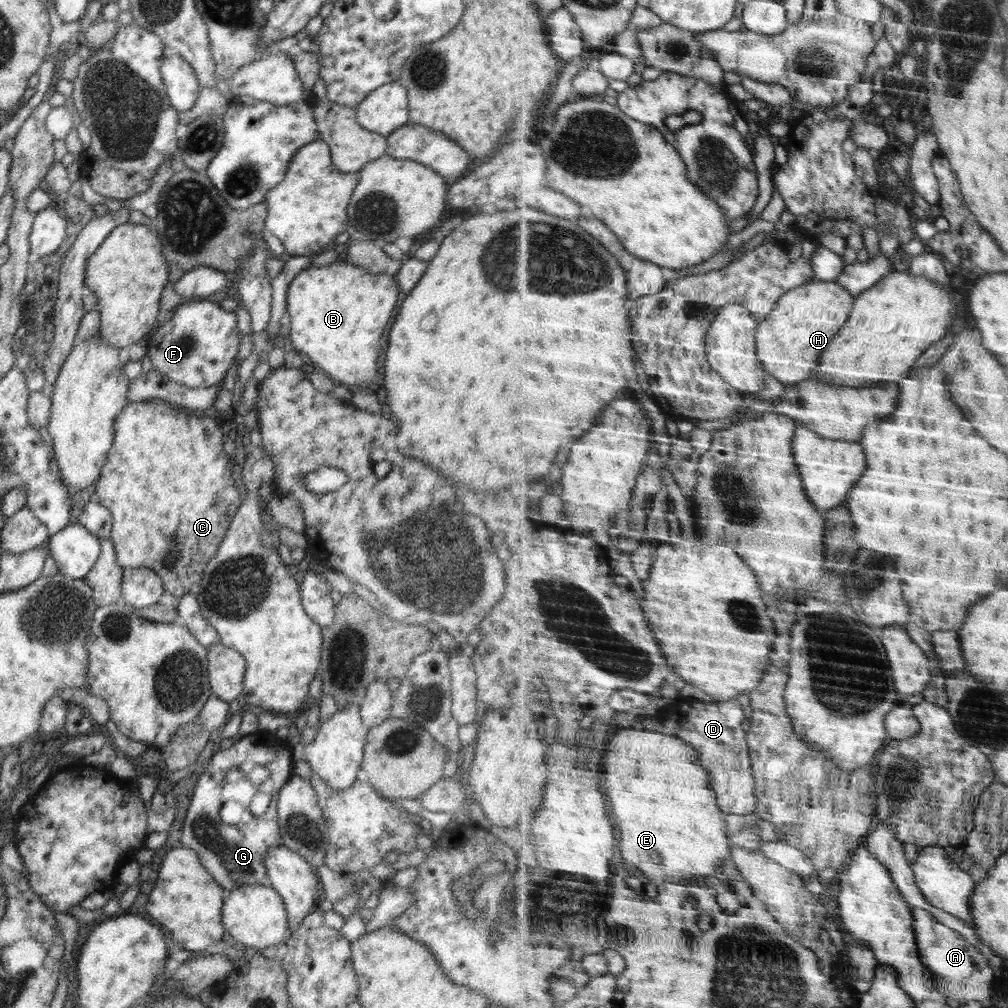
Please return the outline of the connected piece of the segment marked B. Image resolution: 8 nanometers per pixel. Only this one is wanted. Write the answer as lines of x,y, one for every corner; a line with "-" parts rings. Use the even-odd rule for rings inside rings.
335,261
321,267
306,267
302,269
296,276
292,279
292,282
287,286
287,312
290,314
290,340
292,341
292,350
301,354
307,361
310,367
316,368
318,370
324,370
325,374
330,377
336,384
344,384
350,386
351,384
360,385
362,382
370,384
376,382
379,378
378,375
378,357
382,355
382,334
384,330
388,328
388,322
390,322
392,316
398,312
394,310
396,308
396,300
398,300
399,288
397,285
397,280
395,277
387,274
370,274
366,272
364,268
356,266
355,264
349,263
348,261

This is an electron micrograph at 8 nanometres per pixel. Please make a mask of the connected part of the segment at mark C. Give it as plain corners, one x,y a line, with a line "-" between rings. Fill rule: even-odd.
150,400
128,403
115,418
114,440
108,451
103,469
94,482
94,499
103,504
112,515
113,523
109,538
112,539
113,545
116,548
116,563
118,563
118,566
122,568
143,567
156,572
160,579
162,579
164,591
169,592
178,599
198,589
200,578
204,576
204,570
206,570
208,562
218,552
218,547
227,533
230,521
241,503
238,487
236,487
234,479
232,479
232,458
224,452
225,433
229,434
228,428
221,420
215,420
203,413
194,412
191,409
180,407
168,401

